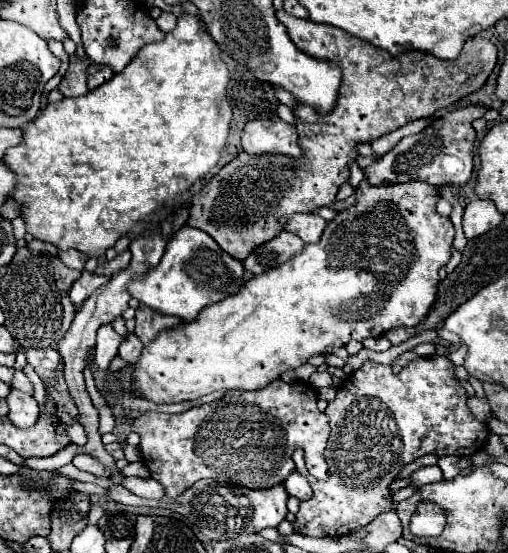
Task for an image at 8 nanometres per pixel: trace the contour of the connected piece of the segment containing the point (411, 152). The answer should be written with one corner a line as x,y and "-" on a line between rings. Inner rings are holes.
468,103
466,107
452,109
444,113
440,119
434,119
426,129
416,135
404,137
392,151
384,157
376,159
370,167
364,169
368,181
372,185
378,183
408,183
422,181
428,185
466,185
472,179
472,157
474,157
474,141
476,131
472,129
472,121
484,117
488,109
484,105

